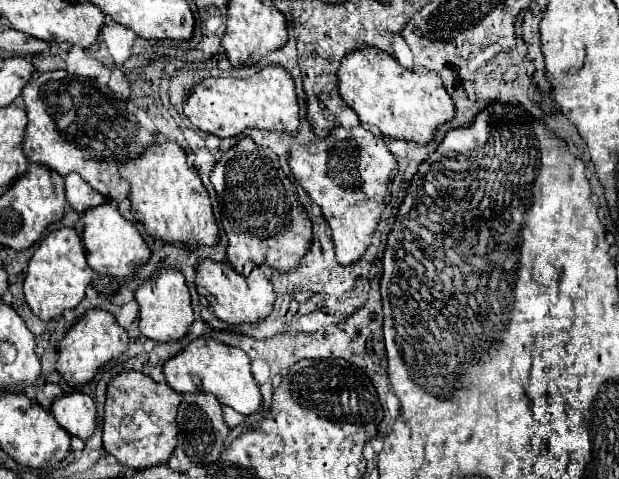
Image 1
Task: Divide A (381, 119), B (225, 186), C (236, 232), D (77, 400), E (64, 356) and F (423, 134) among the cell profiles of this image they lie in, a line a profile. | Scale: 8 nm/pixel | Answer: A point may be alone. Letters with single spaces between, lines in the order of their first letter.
A F
B C
D
E

